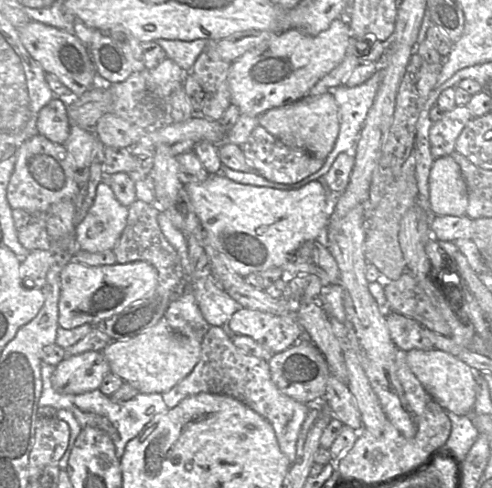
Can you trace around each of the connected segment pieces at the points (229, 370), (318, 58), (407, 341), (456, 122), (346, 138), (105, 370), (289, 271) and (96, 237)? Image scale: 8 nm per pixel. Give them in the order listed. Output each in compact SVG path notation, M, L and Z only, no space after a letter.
M210 326L201 344L200 360L193 371L175 385L170 391L162 394L164 403L169 409L176 407L189 396L200 393L209 393L232 397L239 400L256 413L265 418L273 427L281 452L288 458L291 464L296 461L296 444L301 427L312 406L300 403L282 393L271 379L268 361L251 355L246 355L231 341L231 333L226 327Z
M342 15L331 22L329 27L317 36L309 36L300 30L291 29L267 39L255 48L244 53L235 60L229 69L228 85L231 94L231 104L238 107L240 114L258 118L266 111L294 103L308 95L310 89L325 75L338 66L347 54L349 39L363 41L369 44L367 38L356 38L351 35L350 28Z
M393 312L387 313L385 318L390 336L399 350L407 352L413 349L434 349L431 341L424 335L426 328L415 320Z
M455 106L433 122L429 130L431 155L436 158L451 156L456 140L466 124L473 118L466 106Z
M376 70L361 85L351 88L339 85L328 90L337 105L339 131L333 149L324 159L323 166L314 174L306 177L305 182L317 181L329 171L340 153L354 150L360 130L374 102L381 80L382 70Z
M87 352L80 355L66 356L54 368L51 383L60 394L83 394L100 388L103 379L111 372L109 363L102 352Z
M319 240L306 241L289 256L282 266L282 279L288 282L288 277L315 274L322 285L339 284L340 271L327 246Z
M101 182L92 206L75 227L78 248L91 253L113 250L126 227L127 216L128 207L116 199L107 182Z

